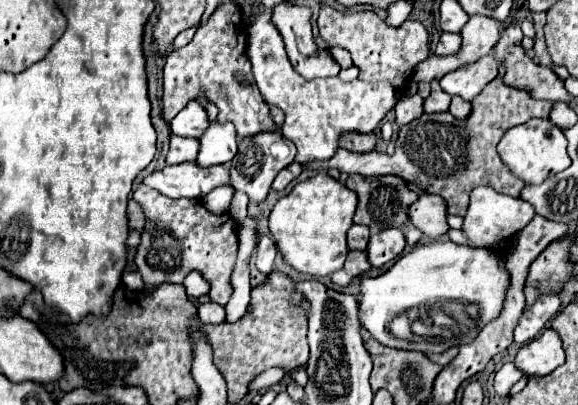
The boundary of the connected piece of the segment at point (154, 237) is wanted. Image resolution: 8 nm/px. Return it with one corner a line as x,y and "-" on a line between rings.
139,184
133,198
143,206
147,224
137,248
137,268
143,276
143,292
153,292
163,282
183,284
191,270
199,270
211,282
211,300
225,306
233,294
231,274
237,260
237,222
229,214
211,214
199,200
167,198
147,184

